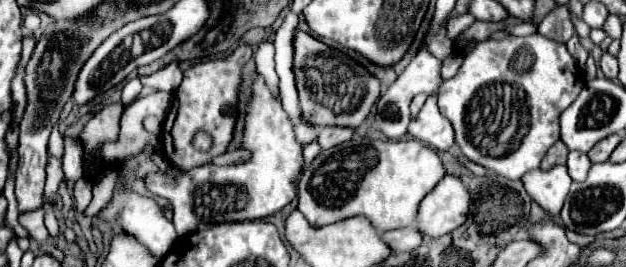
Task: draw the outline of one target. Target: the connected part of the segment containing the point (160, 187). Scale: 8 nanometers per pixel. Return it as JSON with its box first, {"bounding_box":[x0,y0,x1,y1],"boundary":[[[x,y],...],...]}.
{"bounding_box":[145,77,297,235],"boundary":[[[257,77],[253,85],[253,101],[245,119],[245,139],[243,147],[251,149],[253,157],[249,163],[235,165],[235,167],[219,167],[219,165],[203,165],[191,171],[185,171],[177,177],[171,177],[167,173],[149,173],[145,175],[145,187],[163,199],[167,199],[173,205],[173,225],[177,229],[177,235],[187,235],[189,231],[195,231],[203,223],[223,223],[223,221],[253,221],[263,219],[267,215],[273,215],[281,211],[285,205],[289,205],[295,197],[293,191],[293,177],[297,171],[297,141],[293,135],[293,125],[287,117],[287,113],[281,107],[281,101],[273,99],[267,91],[267,85],[263,77]]]}

